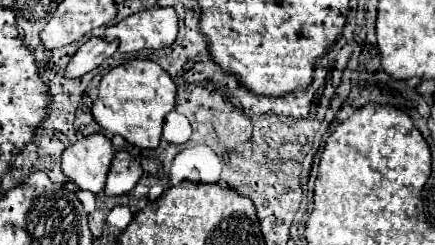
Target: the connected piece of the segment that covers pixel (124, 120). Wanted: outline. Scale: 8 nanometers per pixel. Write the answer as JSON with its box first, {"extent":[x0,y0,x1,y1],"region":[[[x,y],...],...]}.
{"extent":[92,60,176,148],"region":[[[130,60],[104,74],[98,86],[98,96],[92,104],[92,116],[104,130],[120,134],[130,144],[156,148],[162,138],[164,116],[174,108],[174,96],[176,84],[166,70],[152,60]]]}

